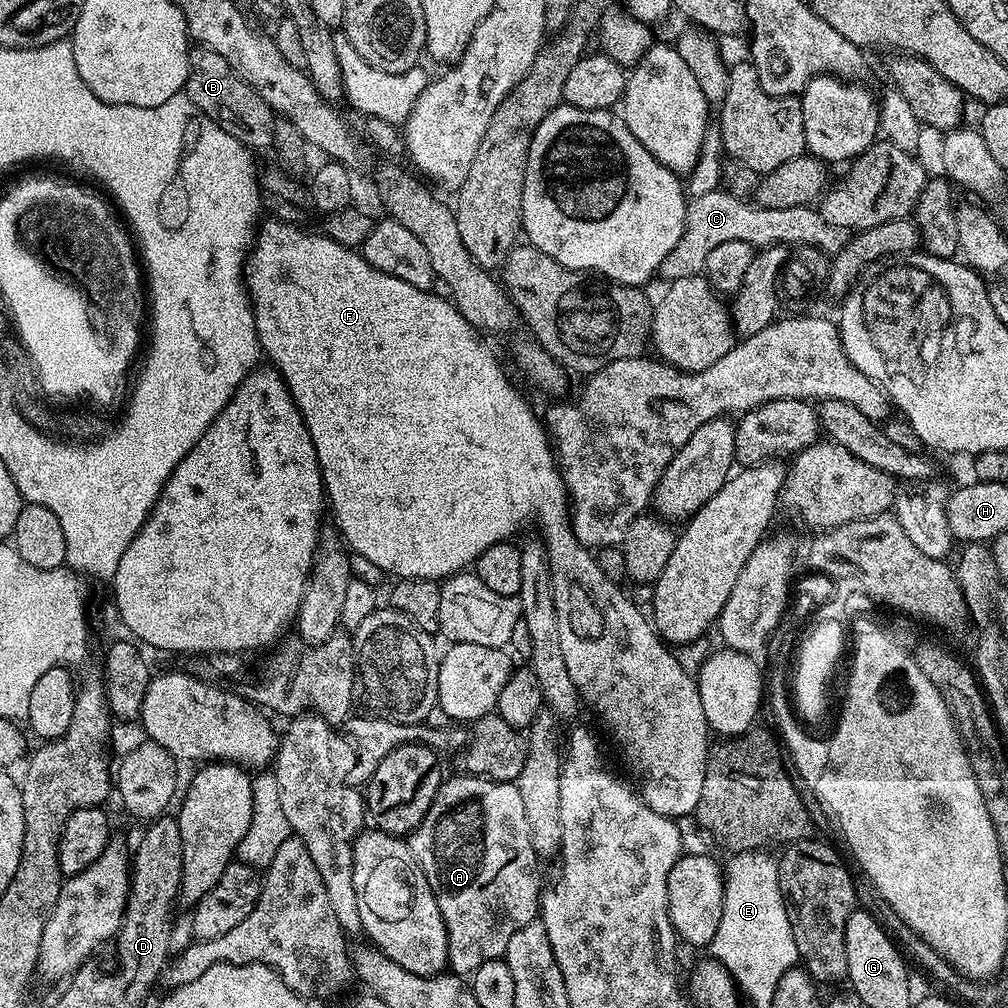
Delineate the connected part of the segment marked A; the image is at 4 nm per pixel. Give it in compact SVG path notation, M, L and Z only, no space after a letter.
M459 775L452 776L449 780L447 777L441 783L426 818L422 818L420 825L407 837L406 843L412 849L412 857L418 862L422 874L426 874L426 882L438 902L438 910L444 919L448 935L448 968L455 975L468 978L471 977L474 970L478 970L478 966L482 966L482 962L501 959L506 954L506 946L510 946L510 938L514 938L514 933L522 930L522 926L526 926L530 921L537 919L540 911L542 883L540 884L540 876L536 873L538 857L530 842L530 825L526 823L526 809L522 806L522 794L518 794L516 783L492 781L488 780L486 776Z

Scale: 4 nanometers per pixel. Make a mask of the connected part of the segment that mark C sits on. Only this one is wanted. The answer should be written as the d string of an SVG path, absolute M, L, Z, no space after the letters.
M717 190L688 200L682 238L678 238L678 246L674 246L674 250L670 250L666 258L662 258L658 276L664 282L671 282L678 278L701 275L710 250L714 250L714 246L722 246L722 242L746 242L756 250L768 248L771 244L811 246L832 254L846 243L845 237L840 236L843 236L841 229L834 228L823 220L815 207L778 210Z

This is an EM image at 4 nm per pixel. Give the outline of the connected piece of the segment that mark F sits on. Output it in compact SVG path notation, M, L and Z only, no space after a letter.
M267 219L259 225L258 231L254 236L254 247L246 256L246 263L244 266L244 287L248 289L248 299L252 301L254 326L256 327L258 338L260 339L263 355L265 357L269 356L269 358L272 359L269 360L271 367L275 368L276 371L280 373L280 377L287 382L290 394L294 398L294 402L298 406L298 410L306 422L310 438L314 442L314 450L316 451L316 457L320 463L320 476L324 480L326 500L330 505L330 508L332 504L332 516L336 519L334 524L345 545L347 545L353 553L361 555L362 558L368 558L370 562L374 562L374 565L380 567L384 574L387 574L388 576L392 575L392 578L399 578L401 580L435 580L440 582L455 573L465 571L469 566L475 565L476 559L482 554L482 550L486 550L495 544L505 543L505 541L512 538L512 535L519 530L520 524L526 523L528 519L533 520L533 522L540 527L541 533L539 532L539 535L544 541L544 549L546 550L548 561L550 562L550 574L552 575L552 585L554 586L554 610L556 611L556 617L558 618L558 635L562 638L562 655L566 658L566 670L570 670L570 678L574 682L576 691L580 693L581 701L583 701L585 705L589 704L589 706L604 719L604 724L612 731L613 738L620 743L620 748L624 751L624 756L628 759L629 766L636 771L636 776L640 779L638 794L644 799L646 806L650 806L650 810L654 810L663 816L670 816L673 818L691 817L693 813L695 813L698 802L702 798L702 782L706 778L706 766L708 765L708 753L710 751L710 739L708 740L708 736L710 737L710 729L708 727L707 718L703 714L702 699L699 697L697 681L694 679L693 673L682 670L682 666L678 666L675 651L673 651L665 641L661 640L659 632L657 632L655 627L650 623L649 617L645 615L645 613L643 616L643 614L628 601L627 594L620 589L621 585L617 583L617 581L606 578L606 574L602 574L602 570L598 566L595 555L593 555L589 549L584 548L578 542L576 535L572 533L568 493L564 490L564 480L560 476L560 466L556 463L554 445L549 437L548 429L543 419L538 415L538 412L536 416L535 410L520 397L519 390L508 381L508 376L500 369L499 362L488 353L487 346L476 337L479 336L477 329L473 328L472 325L468 323L468 319L462 315L462 313L457 312L456 305L452 303L451 299L438 297L427 288L410 286L410 282L402 282L390 274L386 274L382 270L370 266L370 262L366 262L363 255L361 255L357 249L339 245L338 242L331 240L323 231L303 232L298 225L287 224L284 220L266 220Z

